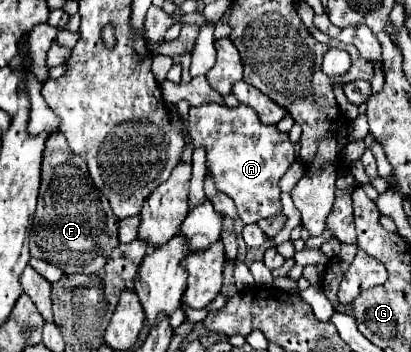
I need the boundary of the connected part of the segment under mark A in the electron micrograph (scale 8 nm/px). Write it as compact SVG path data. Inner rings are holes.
M202 104L190 108L188 134L194 146L204 146L208 154L208 170L212 172L218 190L228 194L244 224L254 224L282 212L278 180L296 160L294 144L286 132L258 120L258 114L248 106L228 108L220 104Z

